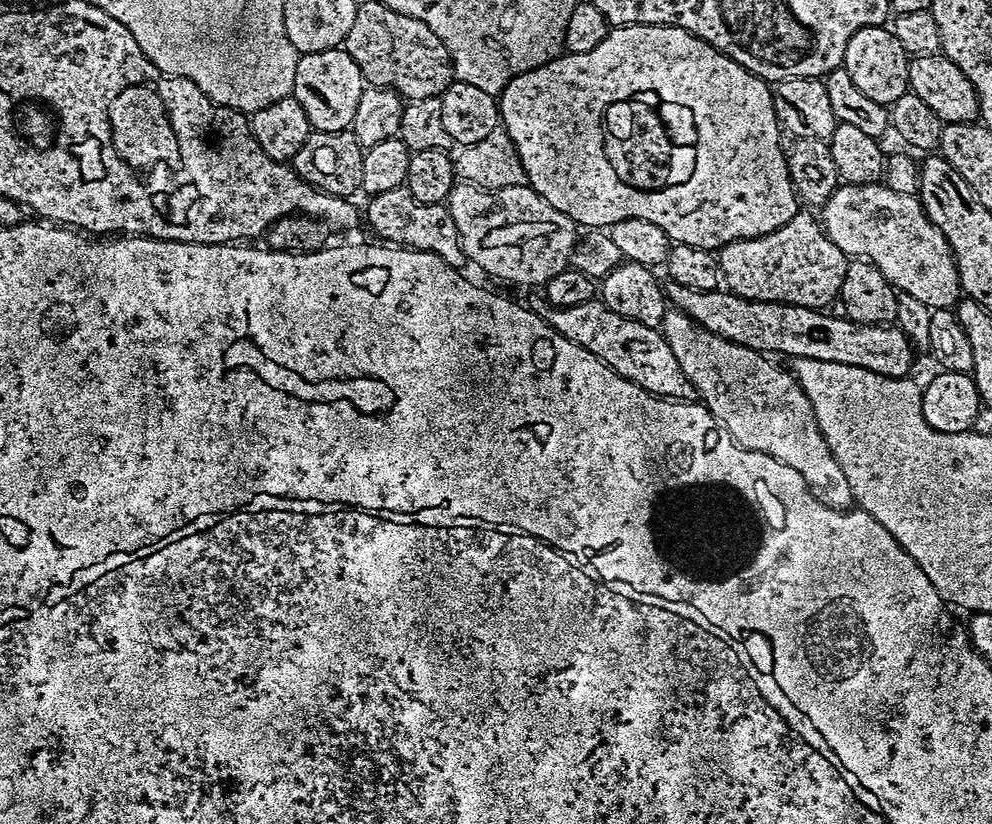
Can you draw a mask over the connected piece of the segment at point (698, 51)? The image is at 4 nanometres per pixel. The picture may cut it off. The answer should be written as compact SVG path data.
M625 24L609 27L606 38L586 54L565 51L550 62L534 70L526 70L512 79L500 91L500 122L517 148L518 158L527 176L527 185L532 188L554 210L566 214L588 230L607 230L614 222L626 218L646 218L654 226L662 226L666 234L677 244L698 246L699 248L722 249L738 239L754 239L768 235L790 222L798 211L796 187L788 173L788 158L785 149L780 149L782 129L776 120L769 81L734 62L705 40L699 40L681 28L671 28L668 24Z

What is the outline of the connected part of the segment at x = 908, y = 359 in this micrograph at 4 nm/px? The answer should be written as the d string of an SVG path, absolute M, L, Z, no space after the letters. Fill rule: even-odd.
M669 283L666 288L666 299L673 309L682 314L686 314L698 326L710 330L718 338L726 338L738 346L746 346L755 352L765 354L776 354L781 352L784 356L792 356L796 360L802 358L814 358L822 362L838 362L846 366L858 366L871 372L877 372L883 376L907 377L912 368L912 352L914 345L909 340L908 335L898 326L887 324L859 324L848 319L843 314L837 316L827 316L828 312L807 308L806 306L796 306L780 303L778 301L752 301L744 297L736 296L729 290L690 290L690 286Z

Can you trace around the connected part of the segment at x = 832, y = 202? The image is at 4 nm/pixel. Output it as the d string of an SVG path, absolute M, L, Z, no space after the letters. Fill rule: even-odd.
M841 183L834 194L822 206L822 225L831 242L838 246L848 258L869 260L886 278L897 293L905 292L918 302L926 302L928 308L955 309L962 299L956 256L950 250L942 230L930 222L926 210L920 205L919 195L898 194L890 190L887 183L845 184Z

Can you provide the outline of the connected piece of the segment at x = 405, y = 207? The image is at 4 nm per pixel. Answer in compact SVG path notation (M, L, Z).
M407 186L386 190L386 194L378 194L367 202L369 204L368 216L366 212L366 224L368 220L373 234L376 235L373 237L379 238L385 245L412 248L416 252L429 252L442 258L442 262L446 262L452 268L464 270L469 267L468 255L462 246L458 226L454 226L454 218L450 214L447 203L418 202L418 198L414 198L410 194Z

